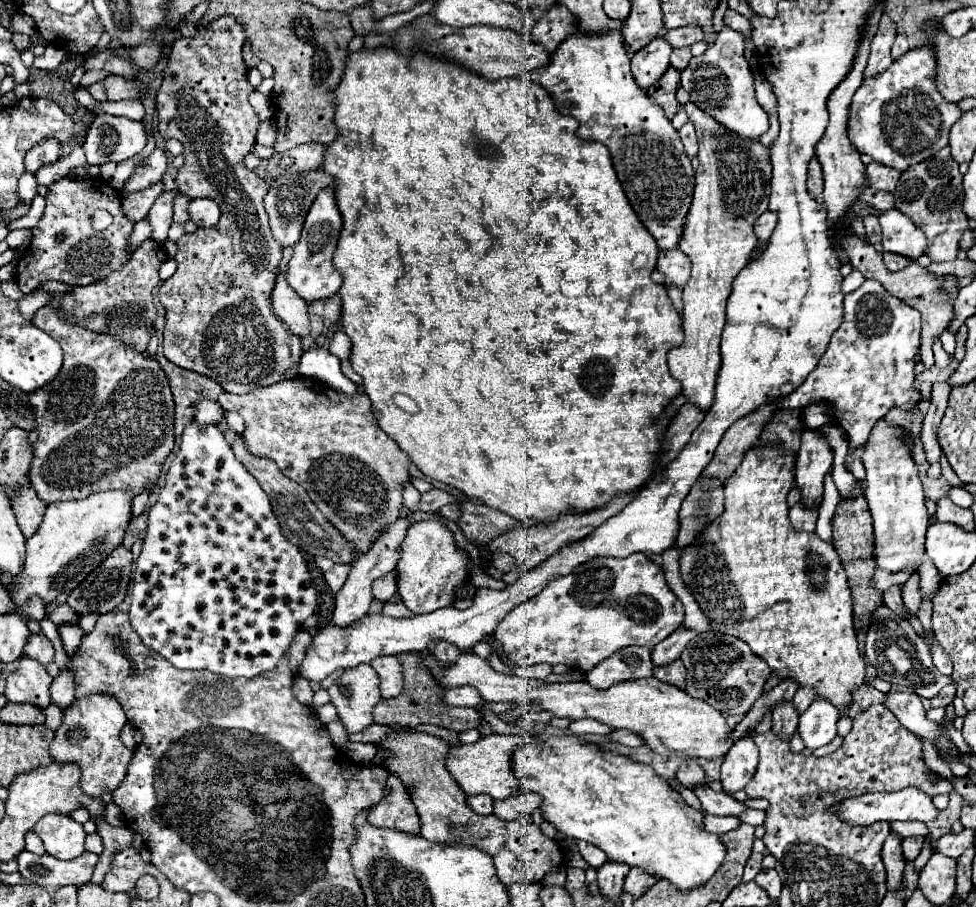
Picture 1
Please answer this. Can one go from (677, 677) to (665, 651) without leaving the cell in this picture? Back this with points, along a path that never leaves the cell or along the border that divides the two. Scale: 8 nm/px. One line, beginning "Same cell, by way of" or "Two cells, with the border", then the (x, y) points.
Two cells, with the border (654, 667), (663, 667), (667, 664), (670, 664), (671, 662), (674, 662), (675, 660), (680, 659)

